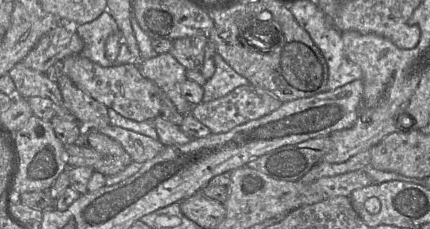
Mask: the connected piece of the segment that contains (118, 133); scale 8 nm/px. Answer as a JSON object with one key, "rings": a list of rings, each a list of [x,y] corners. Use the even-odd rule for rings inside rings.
{"rings":[[[111,124],[99,132],[120,143],[133,162],[145,163],[157,156],[165,147],[158,139]]]}

